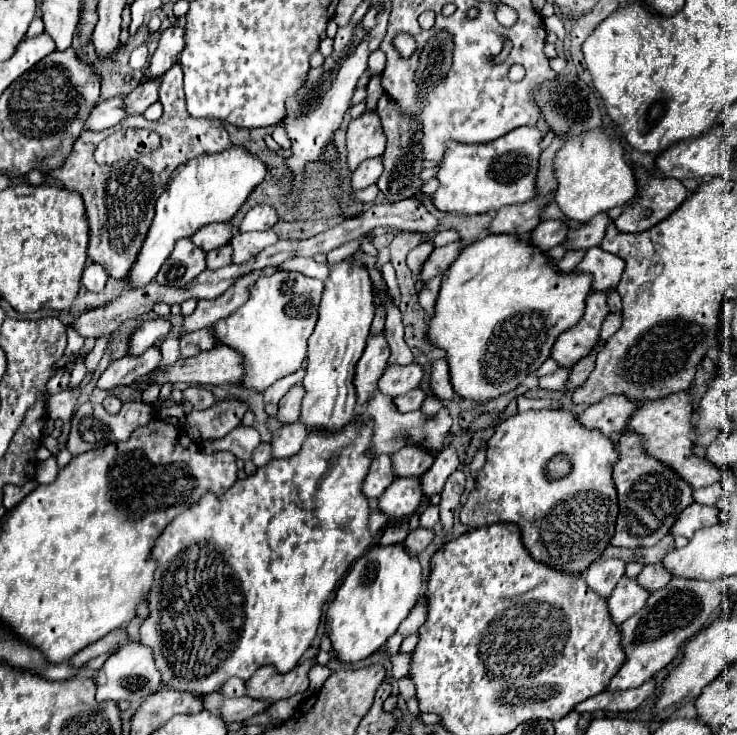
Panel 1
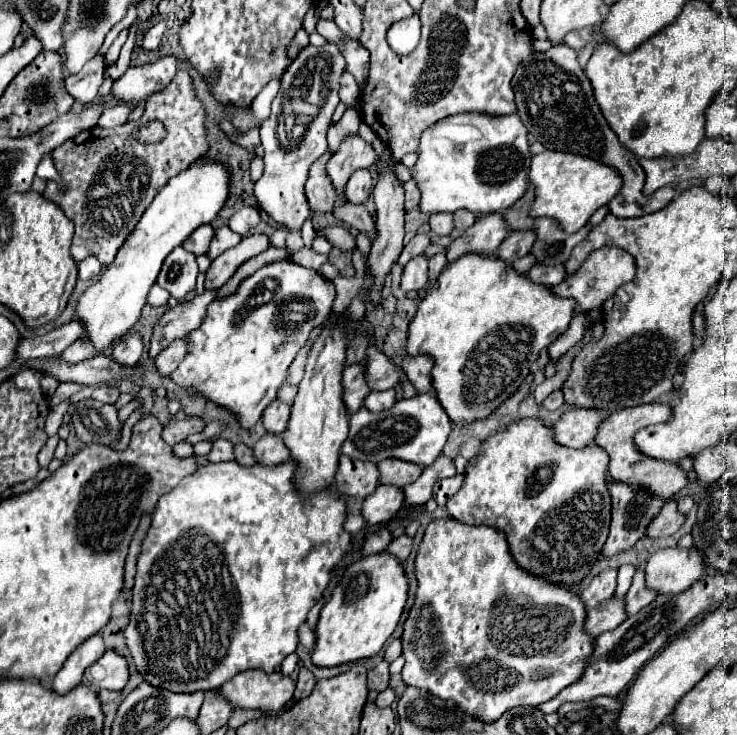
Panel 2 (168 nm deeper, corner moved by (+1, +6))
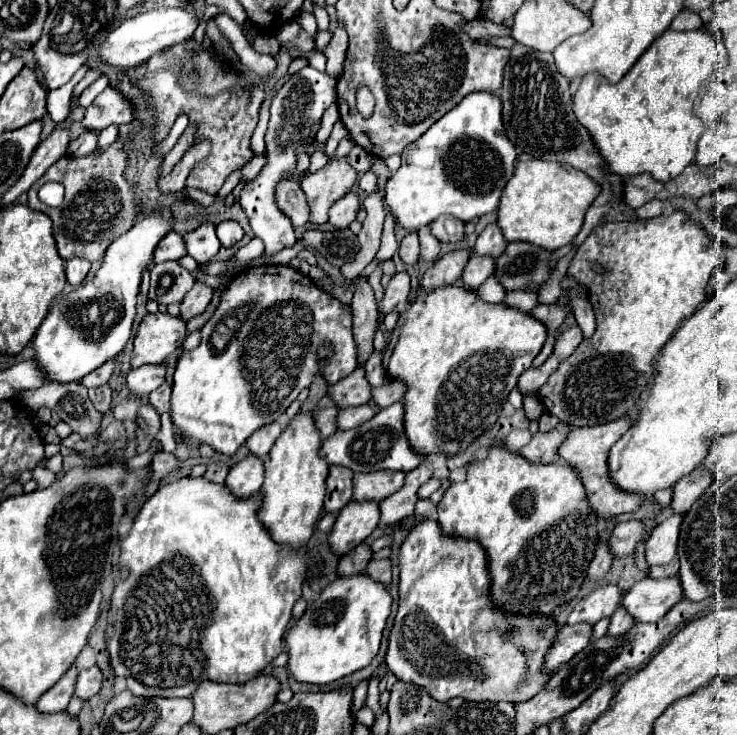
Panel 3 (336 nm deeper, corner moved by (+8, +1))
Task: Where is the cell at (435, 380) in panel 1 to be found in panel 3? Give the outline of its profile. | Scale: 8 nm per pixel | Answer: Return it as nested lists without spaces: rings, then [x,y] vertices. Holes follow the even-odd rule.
[[[390,379],[388,383],[374,389],[372,401],[382,409],[382,407],[388,407],[396,401],[402,401],[404,395],[406,395],[406,383],[400,379]]]

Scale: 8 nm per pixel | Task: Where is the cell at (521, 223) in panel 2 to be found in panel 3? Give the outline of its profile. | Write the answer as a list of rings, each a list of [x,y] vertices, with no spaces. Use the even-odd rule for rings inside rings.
[[[490,223],[476,239],[474,253],[476,255],[492,255],[498,257],[502,249],[506,249],[508,241],[502,237],[502,229],[498,229],[498,223]]]

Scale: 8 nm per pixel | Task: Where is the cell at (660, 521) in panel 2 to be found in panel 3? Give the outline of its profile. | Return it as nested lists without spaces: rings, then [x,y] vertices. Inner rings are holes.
[[[642,519],[642,521],[626,521],[618,523],[610,537],[610,549],[616,557],[632,555],[636,545],[644,539],[646,531],[652,531],[658,525],[656,519]]]

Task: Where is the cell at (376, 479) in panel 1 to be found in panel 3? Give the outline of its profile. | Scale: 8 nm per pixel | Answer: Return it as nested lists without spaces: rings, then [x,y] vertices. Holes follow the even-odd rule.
[[[330,465],[330,473],[326,479],[326,499],[324,499],[324,509],[328,513],[338,513],[352,501],[354,495],[352,477],[354,477],[352,469],[346,469],[342,465]]]

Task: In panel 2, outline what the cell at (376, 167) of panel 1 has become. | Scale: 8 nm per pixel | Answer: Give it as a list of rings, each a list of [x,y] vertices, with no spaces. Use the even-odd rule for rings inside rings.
[[[357,170],[357,172],[353,172],[353,176],[347,182],[345,196],[351,204],[363,204],[371,194],[371,186],[373,186],[371,172],[369,170]]]

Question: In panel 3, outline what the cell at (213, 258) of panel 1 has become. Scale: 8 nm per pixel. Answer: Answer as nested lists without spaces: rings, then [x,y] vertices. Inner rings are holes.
[[[204,223],[198,229],[186,233],[184,241],[186,241],[188,255],[192,255],[200,265],[208,263],[218,253],[218,249],[222,247],[218,237],[216,237],[216,229],[212,223]]]

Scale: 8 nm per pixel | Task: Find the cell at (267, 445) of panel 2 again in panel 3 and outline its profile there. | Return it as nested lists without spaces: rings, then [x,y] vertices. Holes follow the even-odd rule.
[[[246,455],[230,469],[226,477],[226,485],[238,497],[250,497],[258,493],[258,489],[262,487],[262,459],[254,455]]]

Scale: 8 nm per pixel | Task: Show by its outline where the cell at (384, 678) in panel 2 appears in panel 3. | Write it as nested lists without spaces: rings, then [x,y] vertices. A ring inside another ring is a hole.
[[[360,681],[356,687],[354,687],[354,697],[352,697],[352,711],[356,713],[364,701],[366,701],[366,691],[368,691],[368,681]]]

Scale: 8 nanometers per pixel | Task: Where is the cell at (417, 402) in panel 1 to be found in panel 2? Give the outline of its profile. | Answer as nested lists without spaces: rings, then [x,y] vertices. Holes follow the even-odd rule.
[[[385,390],[385,392],[369,392],[369,396],[365,398],[363,406],[369,412],[383,412],[393,408],[395,404],[395,390]]]

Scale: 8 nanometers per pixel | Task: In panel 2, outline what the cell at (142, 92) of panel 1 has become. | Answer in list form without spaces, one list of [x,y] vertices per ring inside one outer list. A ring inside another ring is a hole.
[[[125,104],[109,106],[109,108],[105,108],[103,114],[99,116],[97,126],[99,126],[99,128],[115,128],[115,126],[121,126],[121,124],[125,124],[129,112],[131,112],[131,106],[125,106]]]

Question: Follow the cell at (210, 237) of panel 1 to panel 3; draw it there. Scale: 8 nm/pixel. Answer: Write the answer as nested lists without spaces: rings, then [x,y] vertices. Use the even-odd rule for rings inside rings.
[[[172,231],[158,245],[158,249],[154,253],[154,261],[156,263],[162,263],[162,261],[178,261],[184,255],[186,255],[186,245],[182,245],[182,235],[176,233],[176,231]]]

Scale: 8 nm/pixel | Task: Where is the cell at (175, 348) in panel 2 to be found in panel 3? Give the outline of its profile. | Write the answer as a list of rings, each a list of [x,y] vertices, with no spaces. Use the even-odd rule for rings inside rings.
[[[166,363],[158,365],[144,365],[138,369],[132,369],[126,377],[126,383],[130,385],[130,391],[138,397],[150,395],[154,389],[158,389],[164,383],[166,375]]]

